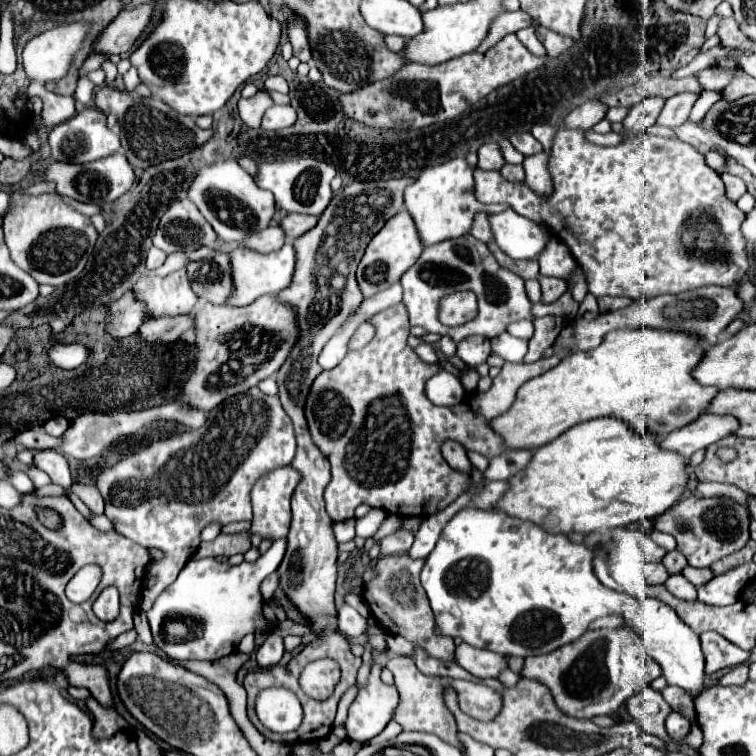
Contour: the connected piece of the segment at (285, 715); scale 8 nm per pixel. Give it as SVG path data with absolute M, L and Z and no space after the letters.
M262 690L256 700L256 712L272 732L290 732L300 726L302 706L290 690Z

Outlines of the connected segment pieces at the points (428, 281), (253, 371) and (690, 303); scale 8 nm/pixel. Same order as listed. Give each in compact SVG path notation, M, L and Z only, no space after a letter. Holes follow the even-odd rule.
M466 234L448 242L440 242L436 246L430 246L422 252L418 262L402 276L402 288L404 288L404 306L410 314L410 324L420 326L426 332L436 334L448 334L454 342L460 342L466 336L480 334L486 338L496 338L502 332L506 332L506 326L510 322L530 318L530 306L532 302L526 296L524 280L520 280L516 274L512 274L508 268L498 266L498 262L488 252L486 244L476 240L474 236ZM460 290L472 290L480 302L480 312L476 318L472 318L466 324L460 324L456 328L444 326L438 320L438 306L440 300L448 294L460 292Z
M260 296L250 306L242 308L204 304L204 308L194 314L194 328L196 364L180 386L178 402L204 412L210 412L226 398L246 392L252 386L258 386L260 380L276 374L276 368L284 364L296 338L292 308L276 302L274 296Z
M700 286L696 290L686 290L680 294L662 294L650 300L634 300L630 306L598 314L592 320L576 320L574 322L574 350L592 350L596 348L604 334L620 328L656 328L656 330L676 330L698 336L698 340L706 346L716 344L716 336L734 320L734 316L742 310L742 302L736 296L734 288L726 286Z

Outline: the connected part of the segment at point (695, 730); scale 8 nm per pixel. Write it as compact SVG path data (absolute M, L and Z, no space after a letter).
M692 724L692 732L684 738L684 744L690 746L690 748L694 748L694 750L698 750L700 742L702 742L702 732L700 732L698 724Z

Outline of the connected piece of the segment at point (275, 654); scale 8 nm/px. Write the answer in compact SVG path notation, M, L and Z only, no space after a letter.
M270 634L262 646L258 646L256 650L256 662L260 668L270 668L274 664L280 662L284 654L284 644L282 638L278 634Z

